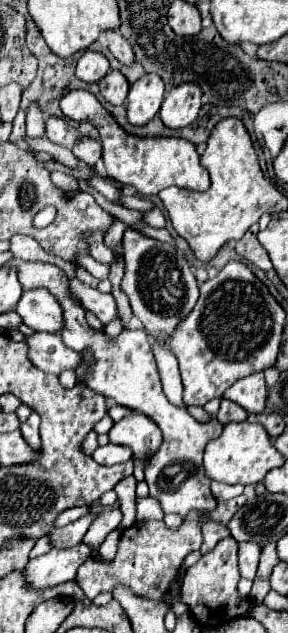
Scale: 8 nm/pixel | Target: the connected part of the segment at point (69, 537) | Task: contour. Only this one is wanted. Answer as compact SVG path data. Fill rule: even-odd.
M84 515L84 517L80 517L78 521L62 527L62 529L52 529L52 531L48 533L52 547L54 547L54 549L68 549L68 547L78 545L78 543L82 541L82 537L86 535L86 531L88 531L90 523L94 521L94 517L96 517L96 515Z

